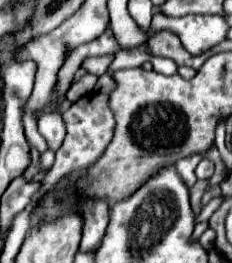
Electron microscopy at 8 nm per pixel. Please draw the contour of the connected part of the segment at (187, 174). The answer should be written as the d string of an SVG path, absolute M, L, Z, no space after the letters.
M192 156L192 158L182 158L182 160L178 160L176 162L176 170L178 170L178 174L180 174L180 178L184 180L184 184L188 186L188 188L192 188L194 184L196 184L196 174L194 174L194 168L196 168L196 164L202 160L202 156Z

